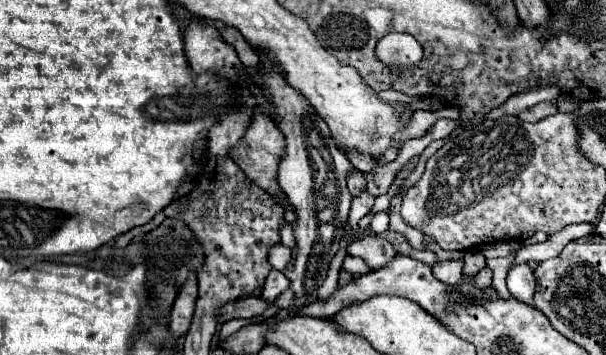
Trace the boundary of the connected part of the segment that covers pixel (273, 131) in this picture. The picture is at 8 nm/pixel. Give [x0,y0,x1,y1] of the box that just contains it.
[229,113,285,197]

